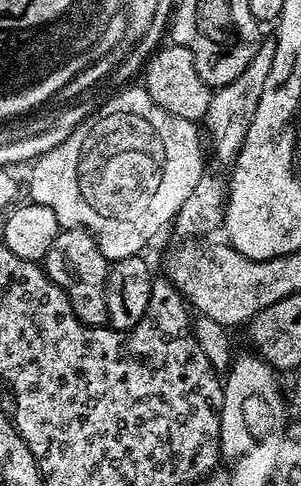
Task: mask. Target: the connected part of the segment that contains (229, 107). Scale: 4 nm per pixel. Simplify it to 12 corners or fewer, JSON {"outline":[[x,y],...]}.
{"outline":[[274,41],[213,90],[204,118],[208,149],[233,166],[268,83]]}

